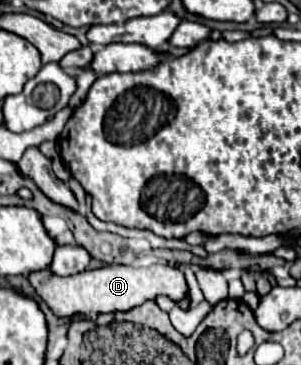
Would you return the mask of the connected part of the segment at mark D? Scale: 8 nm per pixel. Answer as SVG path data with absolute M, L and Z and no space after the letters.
M154 263L148 267L104 265L100 269L76 273L70 277L58 277L50 273L50 269L42 269L38 273L30 273L30 283L58 317L130 311L148 299L156 299L158 295L166 295L178 301L188 291L184 273L178 267L172 267L166 263Z

